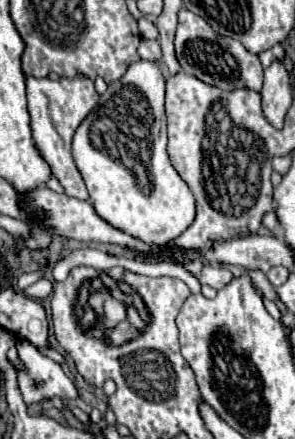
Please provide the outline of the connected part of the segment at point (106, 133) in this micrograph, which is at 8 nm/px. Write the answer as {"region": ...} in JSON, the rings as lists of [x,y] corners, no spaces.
{"region":[[[137,61],[133,63],[129,69],[127,69],[127,75],[123,75],[123,79],[119,79],[119,83],[111,83],[107,87],[107,91],[99,97],[99,103],[97,107],[87,115],[87,119],[79,125],[75,137],[73,137],[73,159],[75,159],[75,165],[85,181],[85,187],[87,187],[87,193],[89,193],[89,201],[95,209],[95,213],[111,223],[115,229],[135,237],[135,239],[141,239],[143,243],[155,243],[155,245],[165,245],[167,241],[179,237],[195,219],[195,199],[187,187],[187,183],[183,179],[179,179],[179,173],[171,167],[171,161],[169,161],[169,155],[167,155],[167,123],[165,123],[165,111],[163,111],[163,99],[165,99],[165,91],[163,91],[163,75],[157,67],[157,63],[153,61]]]}

